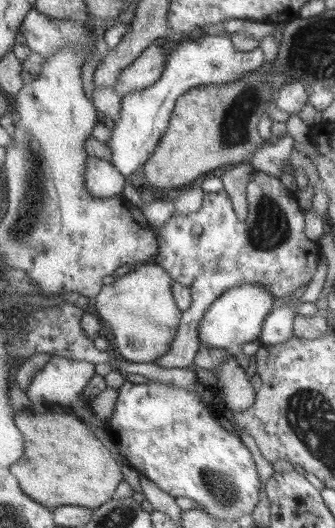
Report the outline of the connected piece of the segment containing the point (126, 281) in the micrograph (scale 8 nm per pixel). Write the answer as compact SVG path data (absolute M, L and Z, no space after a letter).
M156 261L142 263L138 268L134 267L128 273L116 277L115 281L108 285L102 285L100 292L93 298L96 316L100 322L104 322L110 332L112 340L109 340L111 349L117 357L124 358L130 362L154 363L163 357L169 349L170 341L174 335L181 319L181 310L174 300L171 284L173 278Z

